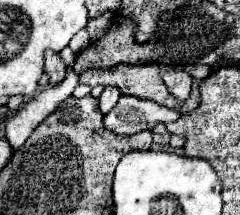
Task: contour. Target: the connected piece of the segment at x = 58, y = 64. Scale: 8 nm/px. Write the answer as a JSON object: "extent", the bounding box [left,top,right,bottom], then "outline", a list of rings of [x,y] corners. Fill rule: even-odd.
{"extent":[44,51,68,85],"outline":[[[48,51],[48,53],[44,55],[44,61],[46,61],[46,73],[50,75],[50,85],[60,83],[60,81],[64,79],[64,75],[66,75],[66,69],[68,69],[68,67],[64,65],[60,53]]]}

